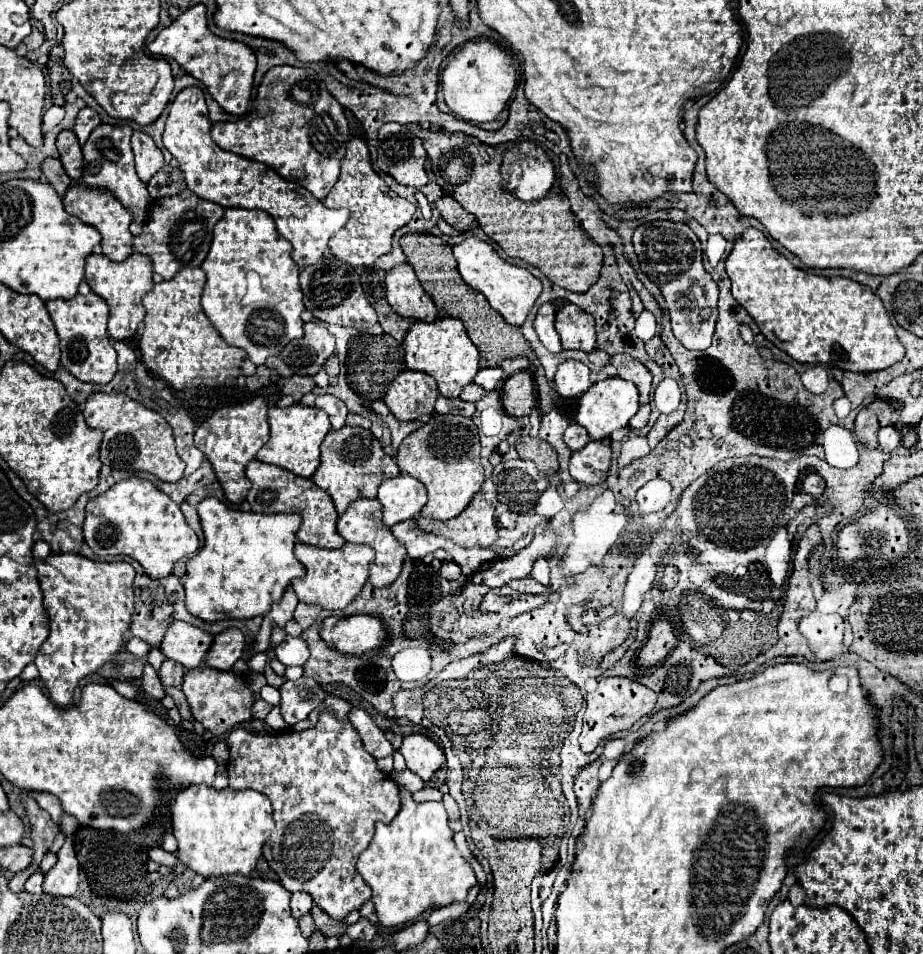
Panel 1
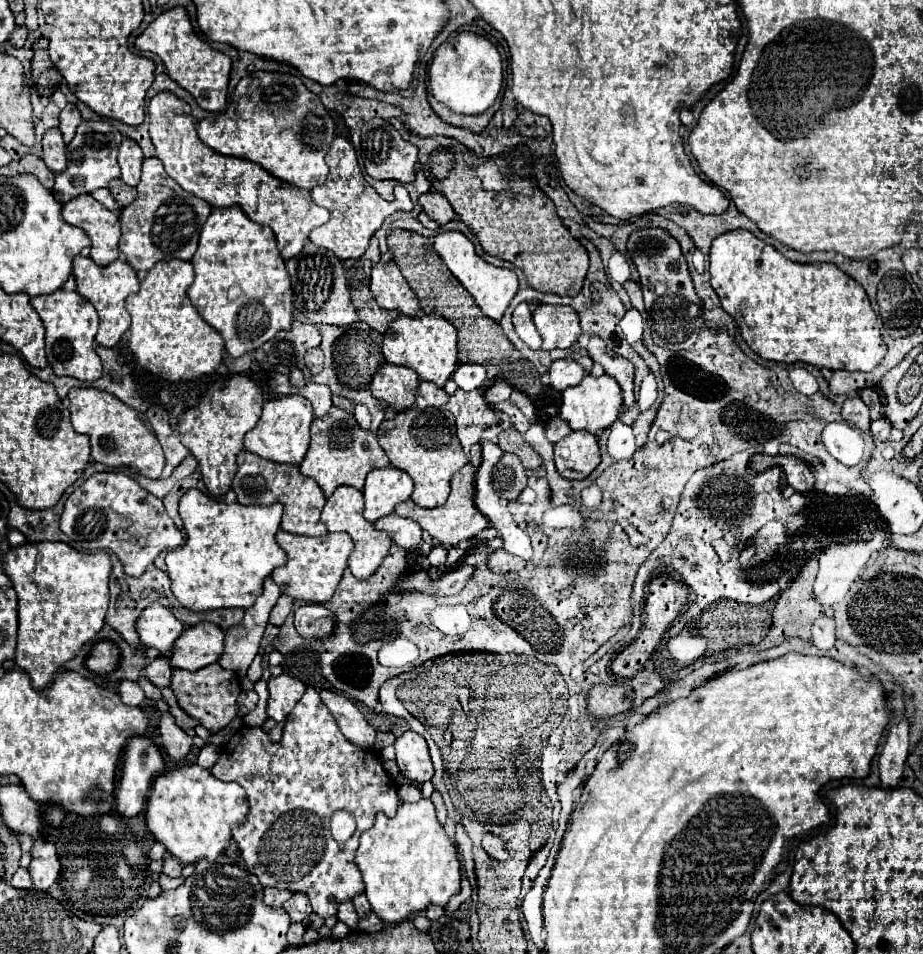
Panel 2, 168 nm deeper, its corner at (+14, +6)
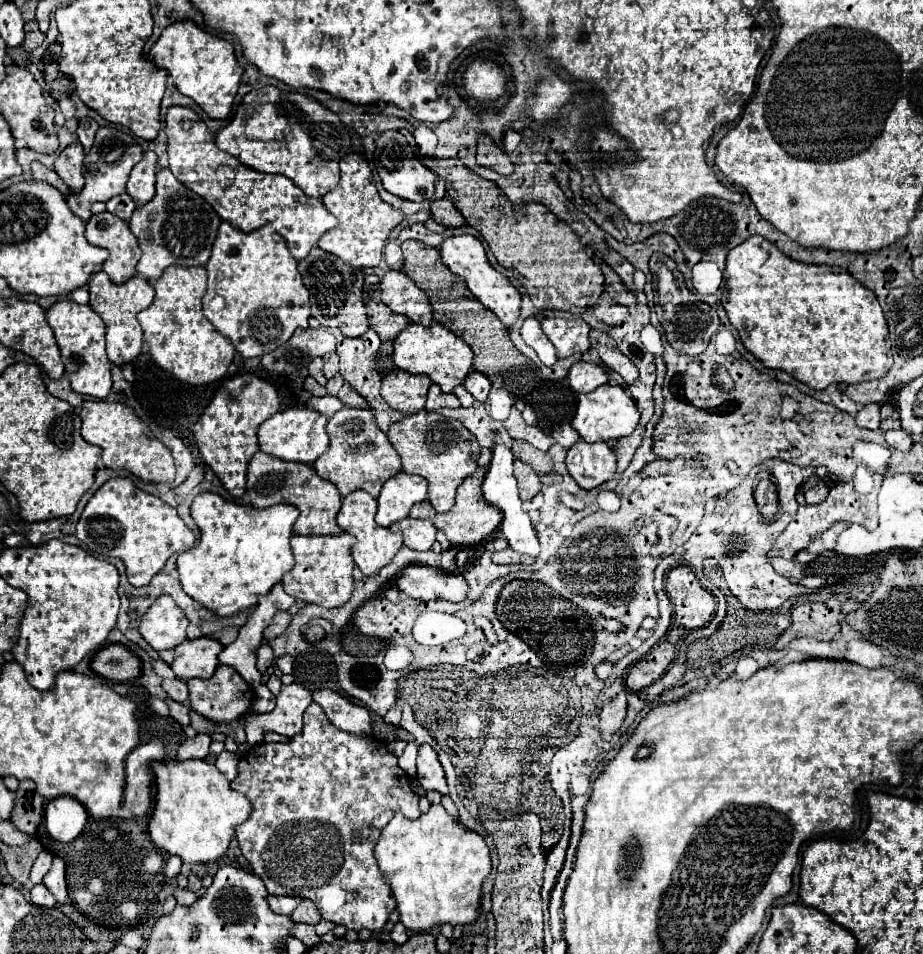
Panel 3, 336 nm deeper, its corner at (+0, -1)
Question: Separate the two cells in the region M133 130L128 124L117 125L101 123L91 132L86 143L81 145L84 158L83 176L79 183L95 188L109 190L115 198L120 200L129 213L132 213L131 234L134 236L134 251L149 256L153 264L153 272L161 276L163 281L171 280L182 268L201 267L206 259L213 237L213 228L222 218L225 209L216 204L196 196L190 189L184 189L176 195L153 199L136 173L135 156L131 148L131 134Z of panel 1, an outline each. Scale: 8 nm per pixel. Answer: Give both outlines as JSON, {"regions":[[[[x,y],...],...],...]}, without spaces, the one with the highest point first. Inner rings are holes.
{"regions":[[[[101,123],[91,132],[86,143],[81,145],[84,158],[83,176],[79,183],[95,188],[109,190],[115,198],[120,200],[129,213],[132,213],[131,234],[136,237],[142,233],[147,221],[149,208],[153,202],[147,183],[142,182],[136,173],[135,156],[131,148],[131,134],[133,130],[128,124],[117,125]]],[[[190,189],[153,199],[144,229],[134,237],[134,251],[149,256],[153,272],[161,276],[163,281],[174,278],[182,268],[201,267],[210,248],[213,228],[224,211],[220,204],[198,197]]]]}

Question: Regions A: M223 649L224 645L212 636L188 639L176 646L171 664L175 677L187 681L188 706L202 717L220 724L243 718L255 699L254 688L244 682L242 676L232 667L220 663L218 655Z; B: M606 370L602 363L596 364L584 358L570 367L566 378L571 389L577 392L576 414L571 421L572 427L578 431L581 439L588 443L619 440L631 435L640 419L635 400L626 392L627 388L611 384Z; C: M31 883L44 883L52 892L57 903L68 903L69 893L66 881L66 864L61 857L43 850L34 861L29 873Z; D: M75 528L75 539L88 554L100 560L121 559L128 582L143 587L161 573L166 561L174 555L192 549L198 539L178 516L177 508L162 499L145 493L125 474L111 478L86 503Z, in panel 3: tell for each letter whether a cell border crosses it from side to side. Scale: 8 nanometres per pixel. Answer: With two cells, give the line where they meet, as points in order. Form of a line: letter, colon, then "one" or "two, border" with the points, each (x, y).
A: two, border (220, 663), (207, 678), (192, 677), (187, 681)
B: two, border (609, 382), (600, 384), (589, 392), (577, 394)
C: two, border (54, 856), (50, 868), (43, 875), (41, 882)
D: one

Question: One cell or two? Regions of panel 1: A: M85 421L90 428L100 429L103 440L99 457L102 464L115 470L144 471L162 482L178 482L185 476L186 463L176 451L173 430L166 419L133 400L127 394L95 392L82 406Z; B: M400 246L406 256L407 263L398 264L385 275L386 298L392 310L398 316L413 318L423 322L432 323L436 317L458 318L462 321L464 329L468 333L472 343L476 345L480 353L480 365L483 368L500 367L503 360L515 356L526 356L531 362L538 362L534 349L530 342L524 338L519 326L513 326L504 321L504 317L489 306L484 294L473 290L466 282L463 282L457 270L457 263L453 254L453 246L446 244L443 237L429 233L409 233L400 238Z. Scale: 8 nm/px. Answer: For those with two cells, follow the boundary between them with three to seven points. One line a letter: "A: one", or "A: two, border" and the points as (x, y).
A: one
B: two, border (407, 262), (421, 287), (433, 301), (437, 316)

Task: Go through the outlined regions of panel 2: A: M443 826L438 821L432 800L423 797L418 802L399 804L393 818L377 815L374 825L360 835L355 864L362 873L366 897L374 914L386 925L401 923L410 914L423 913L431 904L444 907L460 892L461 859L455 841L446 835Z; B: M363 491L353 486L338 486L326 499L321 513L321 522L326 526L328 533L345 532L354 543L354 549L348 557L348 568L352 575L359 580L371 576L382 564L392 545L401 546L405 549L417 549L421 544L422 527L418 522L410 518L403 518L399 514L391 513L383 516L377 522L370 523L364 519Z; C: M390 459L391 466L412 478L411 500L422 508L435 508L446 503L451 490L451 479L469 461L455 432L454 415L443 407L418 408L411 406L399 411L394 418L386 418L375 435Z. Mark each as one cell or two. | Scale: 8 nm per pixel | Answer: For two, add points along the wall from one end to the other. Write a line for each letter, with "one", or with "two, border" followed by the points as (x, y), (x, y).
A: one
B: two, border (372, 524), (378, 529), (383, 530), (393, 544)
C: one

